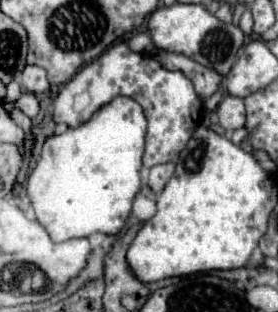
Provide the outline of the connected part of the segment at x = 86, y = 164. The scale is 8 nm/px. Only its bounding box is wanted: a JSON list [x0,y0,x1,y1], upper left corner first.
[27,97,147,243]

